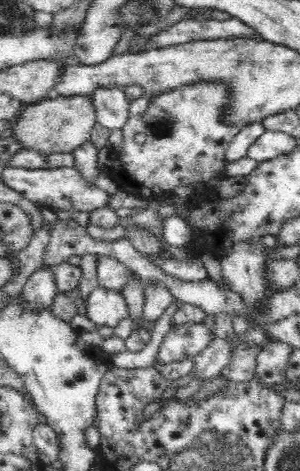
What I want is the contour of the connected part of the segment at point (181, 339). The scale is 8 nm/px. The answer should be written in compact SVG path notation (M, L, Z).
M206 321L173 325L172 330L160 344L156 360L152 364L158 366L194 358L200 351L208 348L214 338L216 334Z

